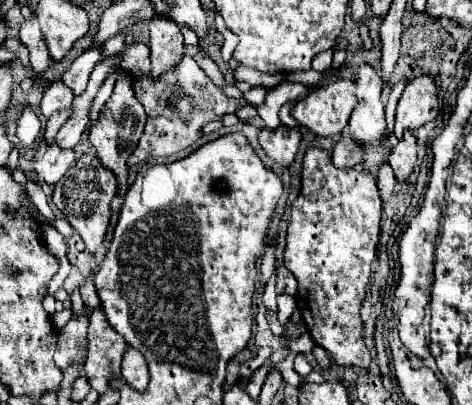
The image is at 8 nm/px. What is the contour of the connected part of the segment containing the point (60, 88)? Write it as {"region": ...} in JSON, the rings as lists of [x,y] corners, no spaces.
{"region":[[[54,80],[42,94],[40,100],[40,114],[42,116],[52,116],[54,112],[62,110],[62,108],[70,108],[74,100],[72,90],[62,82],[62,80]]]}

